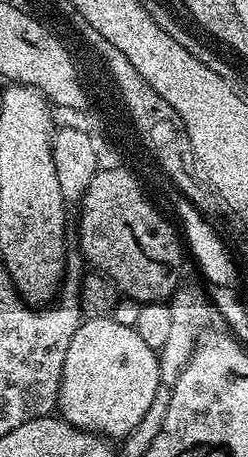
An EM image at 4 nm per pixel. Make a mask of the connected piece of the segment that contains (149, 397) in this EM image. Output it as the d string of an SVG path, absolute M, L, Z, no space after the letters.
M85 317L67 347L57 409L77 429L86 429L106 439L125 437L145 421L161 389L158 350L147 347L139 331L123 327L108 317Z

